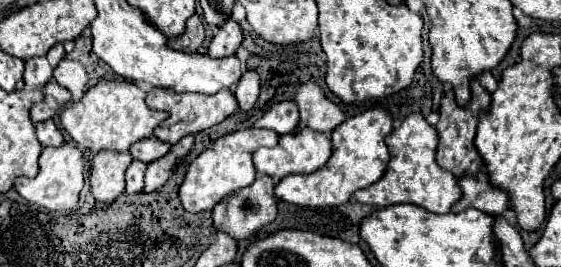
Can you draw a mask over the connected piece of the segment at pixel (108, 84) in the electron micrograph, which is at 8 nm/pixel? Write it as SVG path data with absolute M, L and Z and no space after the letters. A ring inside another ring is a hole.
M100 79L96 85L92 85L82 95L80 101L70 103L60 113L60 123L62 123L62 129L82 149L88 149L92 153L98 153L98 151L104 151L104 149L120 153L120 151L130 149L130 155L134 159L150 163L150 161L156 161L162 155L166 155L170 145L162 143L160 139L150 137L154 127L166 119L166 113L148 109L144 99L146 99L146 91L140 89L138 85L130 83L130 81L106 81L106 79ZM144 137L150 137L150 139L144 139Z

